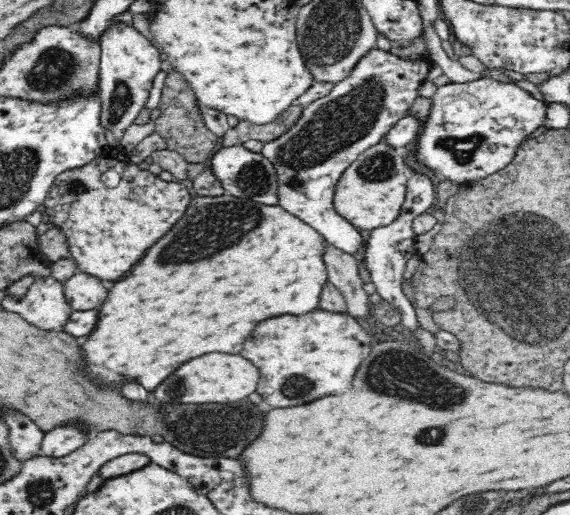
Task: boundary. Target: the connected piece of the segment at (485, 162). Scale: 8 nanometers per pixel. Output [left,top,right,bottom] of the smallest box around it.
[416,77,547,184]

